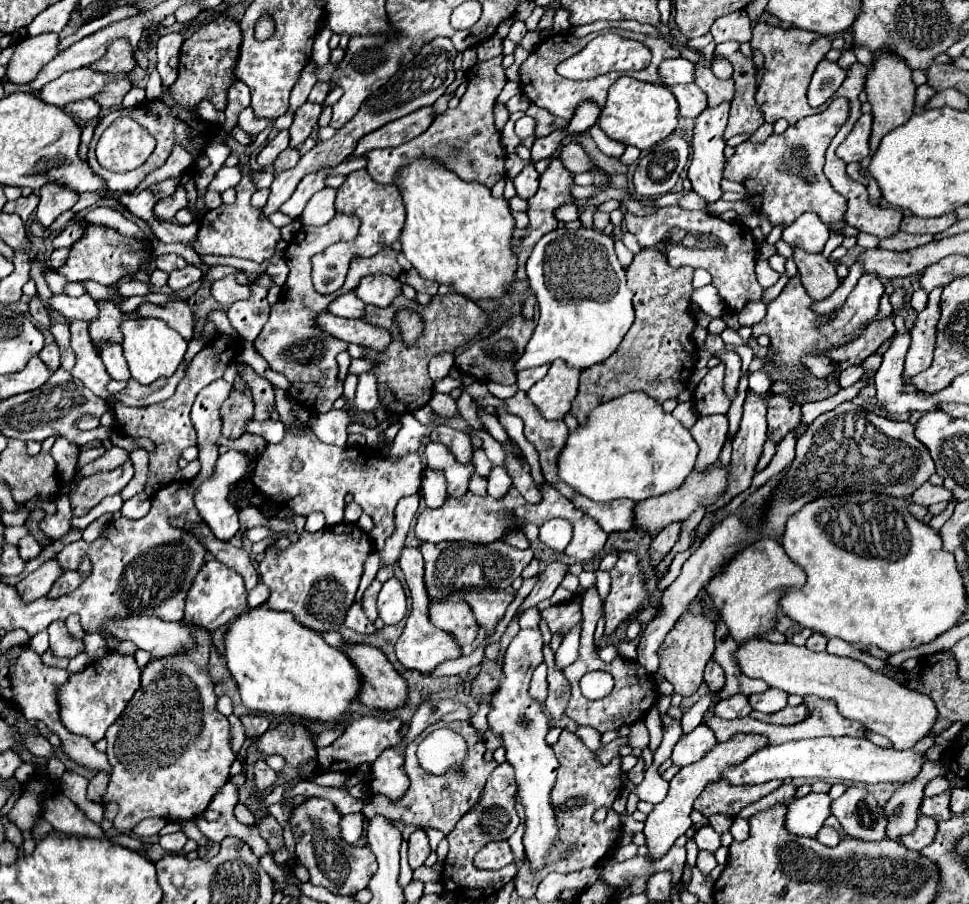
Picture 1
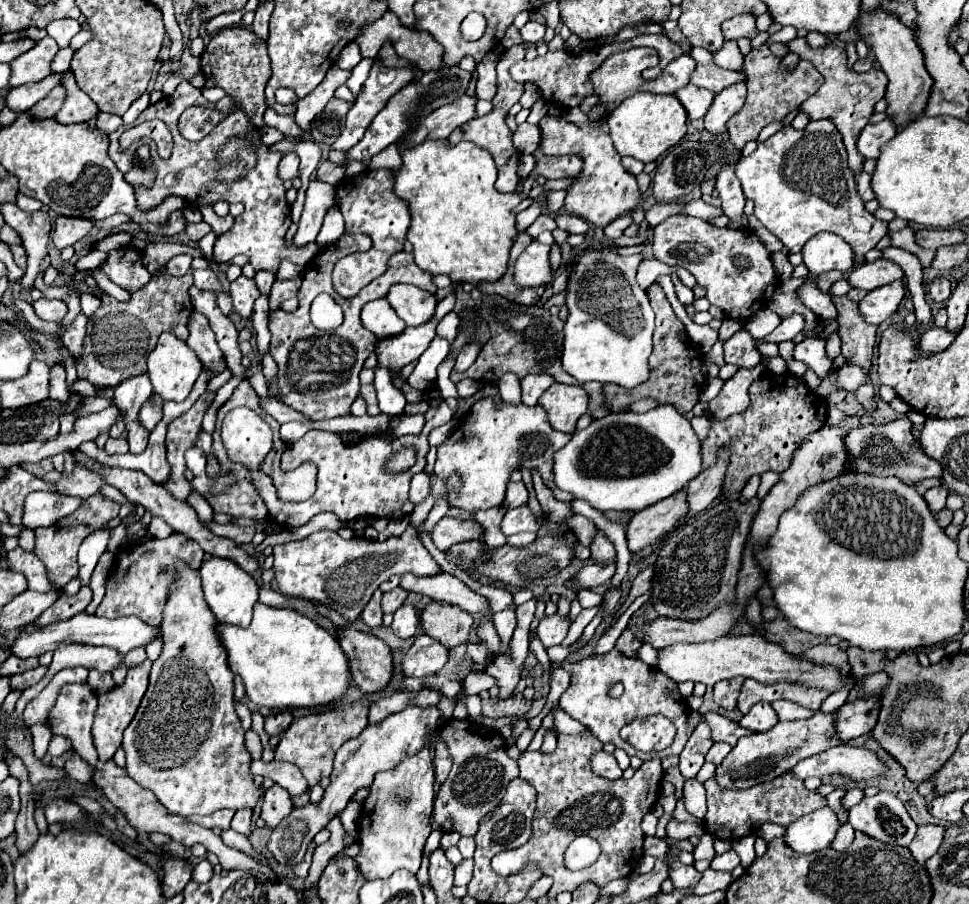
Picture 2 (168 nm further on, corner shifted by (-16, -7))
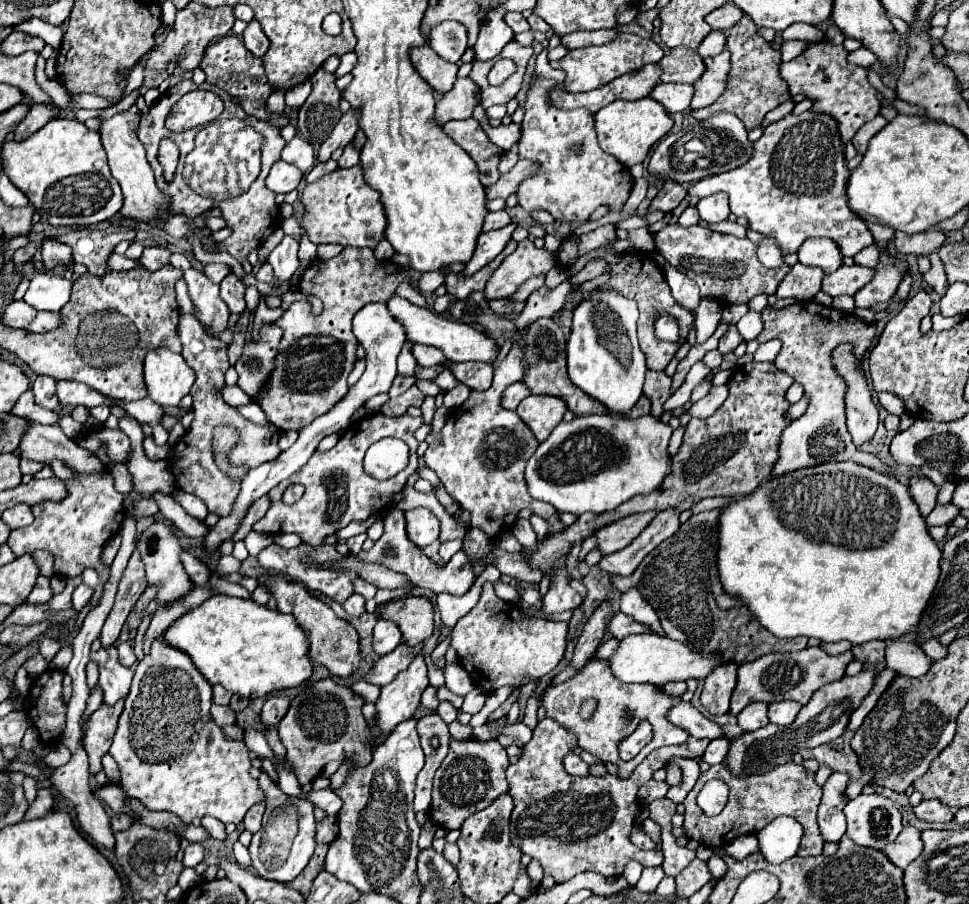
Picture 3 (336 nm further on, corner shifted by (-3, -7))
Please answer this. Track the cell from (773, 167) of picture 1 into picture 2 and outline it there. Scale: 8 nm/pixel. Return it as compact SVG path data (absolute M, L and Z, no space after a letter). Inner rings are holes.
M810 120L804 130L784 126L766 142L760 142L750 156L740 158L740 162L736 164L736 176L742 182L746 200L754 202L754 216L790 250L790 254L800 252L804 244L818 232L834 232L852 246L854 254L864 256L868 250L876 248L876 244L888 234L888 224L866 212L864 202L856 192L854 174L846 162L842 136L828 120Z

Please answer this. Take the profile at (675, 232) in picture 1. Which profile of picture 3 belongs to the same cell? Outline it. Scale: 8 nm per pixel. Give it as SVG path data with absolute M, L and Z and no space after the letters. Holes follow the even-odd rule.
M671 222L655 234L655 246L673 268L697 282L701 298L709 298L725 306L747 304L757 294L775 294L779 282L789 272L787 264L779 270L767 270L757 260L757 246L749 238L713 232L699 224L683 228L681 224Z

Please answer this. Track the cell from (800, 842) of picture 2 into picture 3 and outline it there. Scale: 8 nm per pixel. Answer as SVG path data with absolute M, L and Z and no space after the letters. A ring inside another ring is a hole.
M779 816L769 822L759 834L759 850L771 864L781 864L793 858L801 846L803 826L791 816Z

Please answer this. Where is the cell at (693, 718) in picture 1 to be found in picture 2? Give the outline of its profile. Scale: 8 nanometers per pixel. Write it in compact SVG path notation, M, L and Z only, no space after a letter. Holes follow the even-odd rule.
M700 722L696 732L690 736L690 740L686 742L684 750L680 752L680 764L678 770L684 778L694 778L698 774L698 770L702 768L702 764L706 762L704 756L708 754L708 750L712 748L712 738L710 738L710 730L706 722Z

